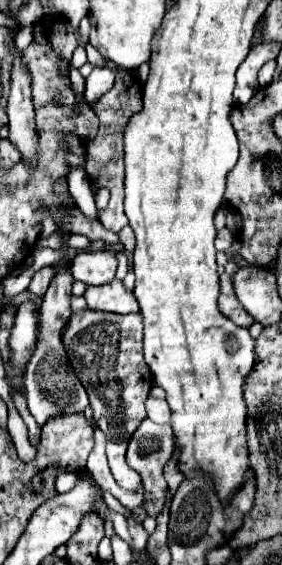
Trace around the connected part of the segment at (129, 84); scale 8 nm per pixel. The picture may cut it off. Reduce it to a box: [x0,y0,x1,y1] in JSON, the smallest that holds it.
[85,59,141,232]

